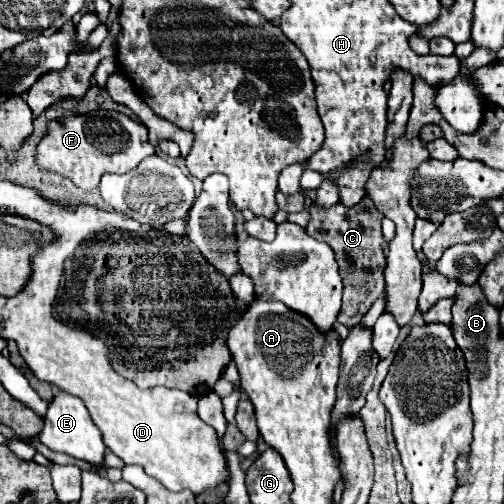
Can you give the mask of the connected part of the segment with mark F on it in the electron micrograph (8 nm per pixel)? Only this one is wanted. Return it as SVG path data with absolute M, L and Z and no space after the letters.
M68 112L66 116L56 118L48 124L48 132L42 136L34 152L34 162L42 170L72 180L80 190L94 190L102 174L124 174L136 168L140 160L154 154L156 150L148 144L146 126L122 112Z

